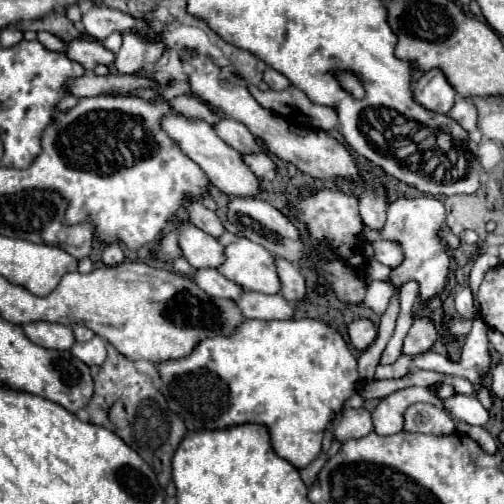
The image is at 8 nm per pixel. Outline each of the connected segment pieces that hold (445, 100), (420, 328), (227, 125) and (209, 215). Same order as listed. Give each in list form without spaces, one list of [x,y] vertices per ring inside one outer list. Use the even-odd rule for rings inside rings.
[[[432,68],[424,72],[414,84],[414,100],[418,100],[424,108],[446,114],[456,100],[456,90],[448,82],[446,74],[440,68]]]
[[[422,316],[416,318],[412,328],[408,330],[406,338],[404,338],[404,346],[402,346],[402,354],[406,356],[420,356],[432,350],[434,342],[438,338],[438,330],[436,324],[430,316]]]
[[[222,118],[214,126],[214,130],[228,146],[238,150],[240,154],[260,154],[262,152],[262,148],[256,144],[256,136],[238,120]]]
[[[192,200],[192,202],[186,206],[186,212],[188,212],[190,222],[192,222],[196,228],[200,228],[202,232],[206,232],[206,234],[210,234],[210,236],[214,236],[214,238],[218,238],[218,236],[222,236],[222,234],[226,232],[226,228],[224,228],[222,220],[218,218],[218,214],[212,212],[212,210],[208,210],[208,208],[204,208],[202,202]]]

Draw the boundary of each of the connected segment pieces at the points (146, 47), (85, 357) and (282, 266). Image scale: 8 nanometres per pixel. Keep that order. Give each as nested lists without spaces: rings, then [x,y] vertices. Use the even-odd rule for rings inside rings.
[[[126,34],[120,52],[116,54],[116,70],[118,74],[138,74],[144,64],[156,64],[162,58],[164,44],[150,42],[136,34]]]
[[[94,336],[90,342],[76,342],[72,354],[86,362],[88,366],[92,364],[100,366],[106,360],[106,342],[100,336]]]
[[[276,258],[276,264],[278,264],[278,276],[280,276],[280,282],[282,282],[284,298],[288,302],[292,302],[292,304],[300,304],[304,300],[304,296],[306,296],[306,280],[304,280],[304,276],[288,260]]]

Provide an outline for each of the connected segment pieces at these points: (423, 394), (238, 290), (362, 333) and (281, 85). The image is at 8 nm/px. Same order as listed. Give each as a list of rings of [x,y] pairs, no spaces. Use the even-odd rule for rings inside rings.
[[[404,388],[398,390],[390,396],[386,396],[376,410],[372,412],[374,416],[374,432],[378,432],[380,436],[392,436],[404,430],[404,412],[408,410],[408,406],[416,404],[416,402],[430,402],[440,410],[444,408],[444,402],[434,396],[432,390],[428,388]]]
[[[196,270],[194,282],[208,294],[208,296],[216,296],[216,298],[230,298],[230,300],[238,300],[244,294],[244,288],[238,286],[236,282],[228,280],[226,276],[222,276],[218,270]]]
[[[354,320],[348,326],[348,336],[350,336],[350,344],[356,350],[366,350],[374,340],[376,340],[376,326],[372,322],[364,322],[364,320]]]
[[[268,68],[268,70],[264,72],[264,80],[266,80],[266,84],[268,84],[272,90],[286,90],[286,88],[290,86],[290,82],[286,80],[286,76],[282,76],[280,72],[276,72],[276,70],[272,70],[272,68]]]

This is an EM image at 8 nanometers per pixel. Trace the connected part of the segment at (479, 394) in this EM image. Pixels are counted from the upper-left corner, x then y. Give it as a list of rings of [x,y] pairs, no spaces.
[[[480,384],[480,386],[476,386],[476,392],[474,392],[474,398],[476,400],[480,400],[480,404],[490,412],[492,410],[492,392],[484,386],[484,384]]]

